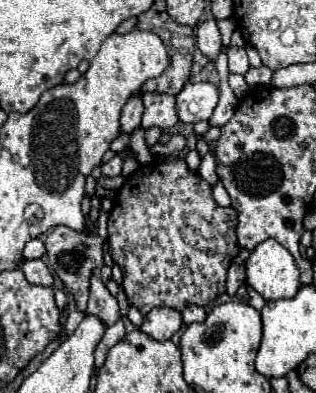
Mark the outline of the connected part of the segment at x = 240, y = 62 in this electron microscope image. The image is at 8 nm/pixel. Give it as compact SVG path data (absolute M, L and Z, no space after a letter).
M232 46L228 48L228 68L230 68L230 72L246 74L246 70L250 68L246 48L232 48Z

